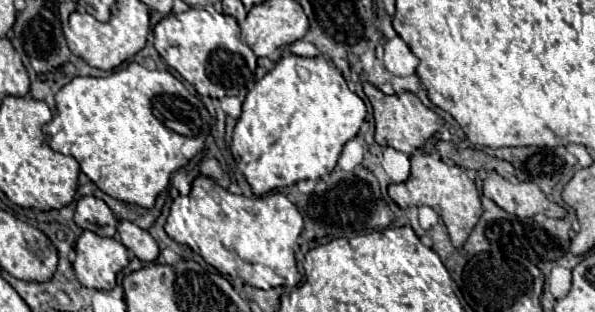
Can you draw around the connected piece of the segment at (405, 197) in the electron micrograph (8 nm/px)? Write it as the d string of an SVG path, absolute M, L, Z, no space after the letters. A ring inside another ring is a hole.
M423 150L411 154L411 176L403 184L389 184L391 200L401 206L431 206L443 218L453 246L461 248L469 238L471 230L477 226L481 216L481 200L475 182L459 166L447 166L443 160L435 160Z

